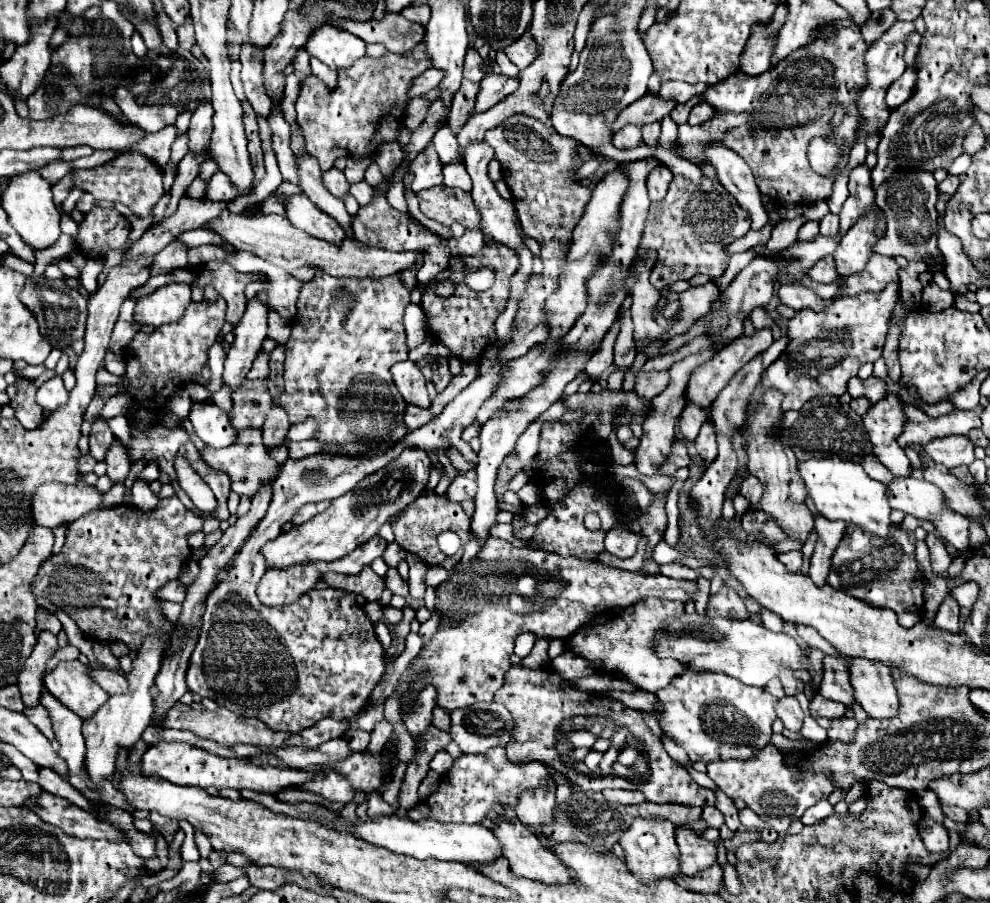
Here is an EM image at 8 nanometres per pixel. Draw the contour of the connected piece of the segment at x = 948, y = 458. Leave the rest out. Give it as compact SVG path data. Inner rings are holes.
M946 436L930 440L922 446L922 452L946 468L956 468L962 464L970 466L974 462L974 444L968 440L968 436Z

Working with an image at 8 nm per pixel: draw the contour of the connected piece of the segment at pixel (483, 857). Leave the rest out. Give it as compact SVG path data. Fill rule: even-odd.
M396 814L378 818L376 822L356 822L354 830L358 830L358 836L366 840L372 846L382 846L392 852L412 856L418 860L446 860L446 862L460 862L464 866L480 868L490 866L498 858L504 856L500 840L494 836L492 830L488 830L484 824L442 824L436 820L424 820L424 822L412 822L410 818L398 818Z

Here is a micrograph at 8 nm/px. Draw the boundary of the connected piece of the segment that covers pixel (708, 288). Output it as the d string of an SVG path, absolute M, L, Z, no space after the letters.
M708 282L706 286L696 286L696 288L690 288L686 292L680 294L680 308L682 308L682 318L668 330L668 338L674 338L676 334L682 334L686 332L694 320L702 318L708 310L710 310L710 304L712 300L718 298L718 288Z

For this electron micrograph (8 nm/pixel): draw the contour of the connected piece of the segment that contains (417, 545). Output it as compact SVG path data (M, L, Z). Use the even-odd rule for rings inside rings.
M422 490L422 494L414 500L414 504L410 504L410 506L402 512L402 516L400 516L396 522L392 522L392 530L394 530L394 534L396 534L396 542L398 542L406 552L416 554L416 556L422 558L428 566L442 564L442 566L446 566L448 570L452 570L452 568L458 564L458 560L460 560L464 548L458 550L456 556L446 556L446 554L442 554L442 552L438 550L436 536L438 536L440 532L444 532L444 530L452 530L452 532L456 532L456 534L462 538L462 542L466 544L466 542L470 540L470 518L466 516L466 512L462 510L462 506L460 506L458 502L450 502L446 496L438 496L434 490Z

